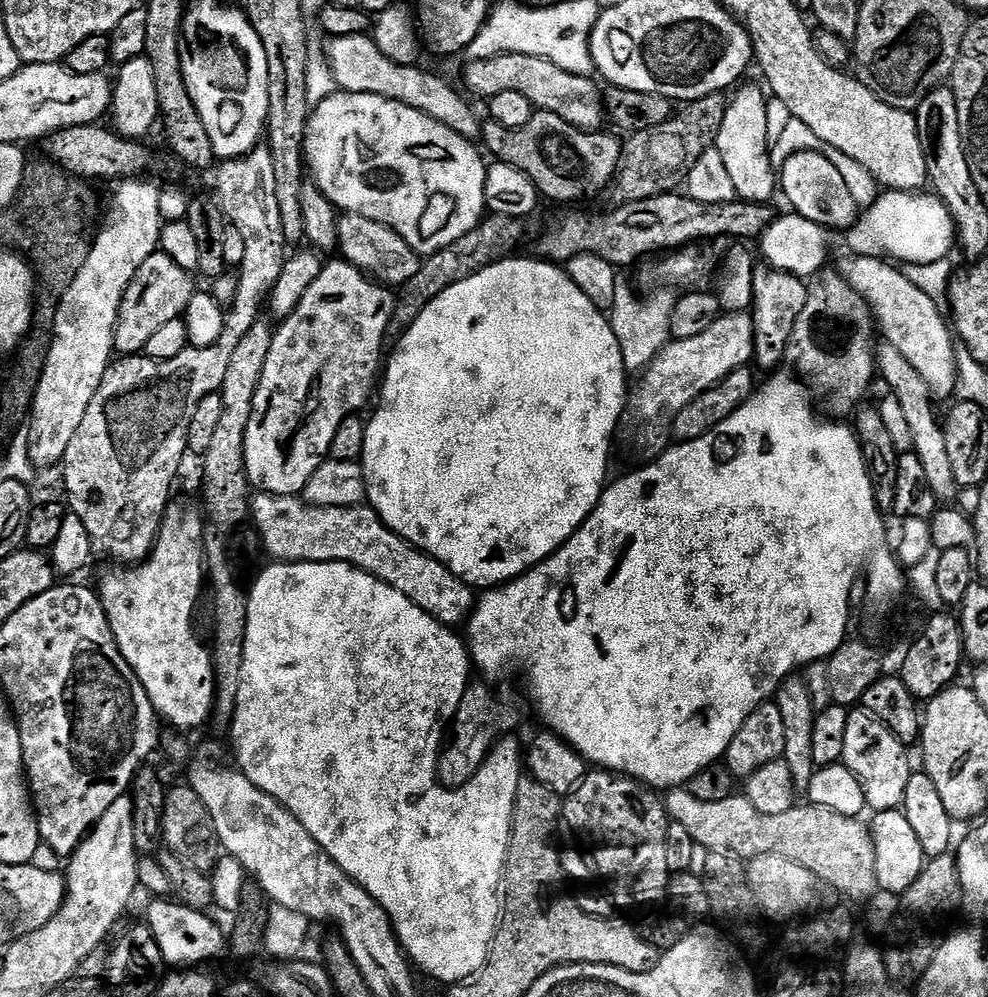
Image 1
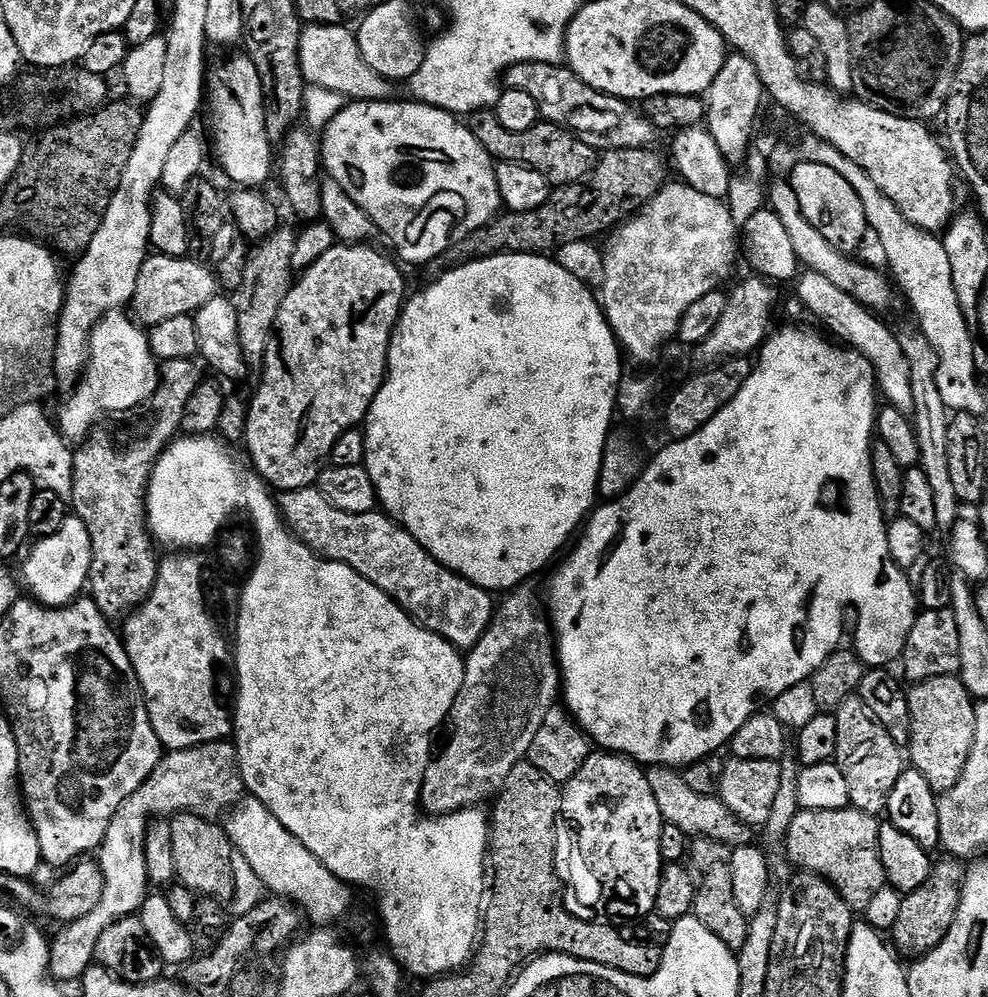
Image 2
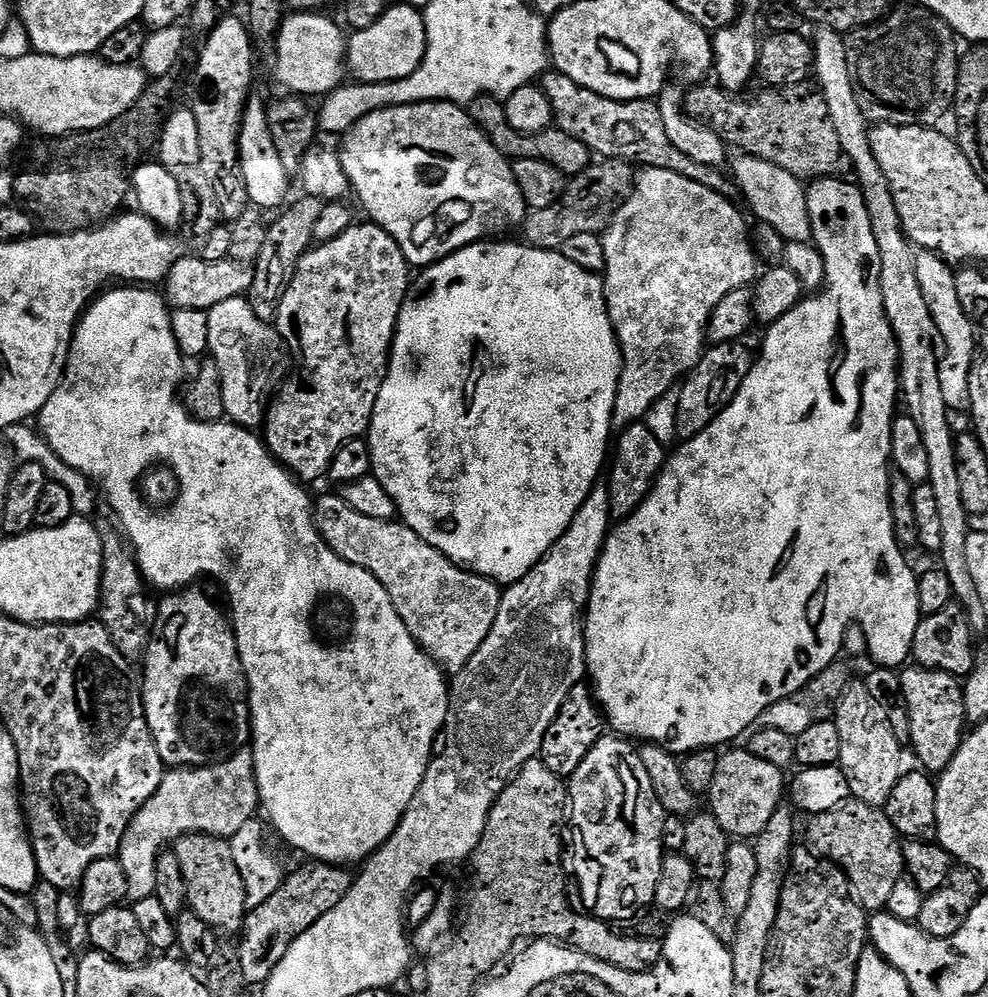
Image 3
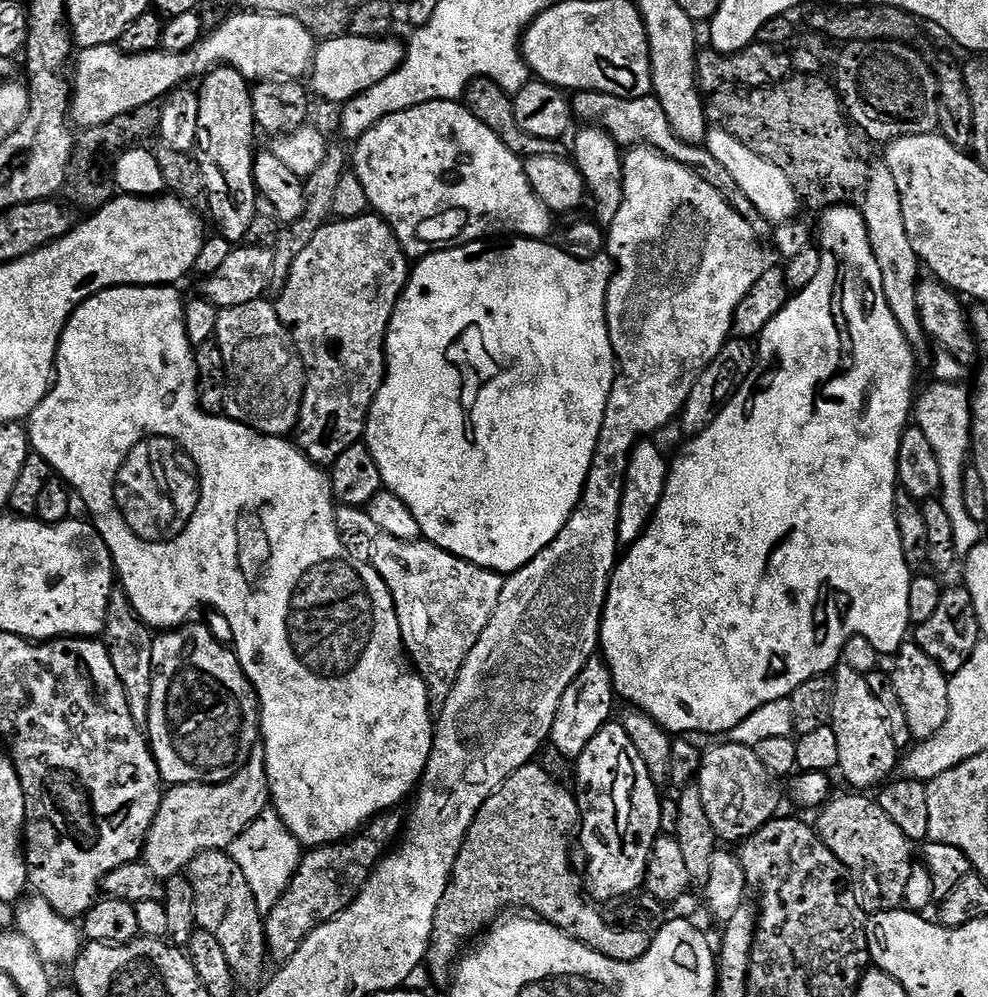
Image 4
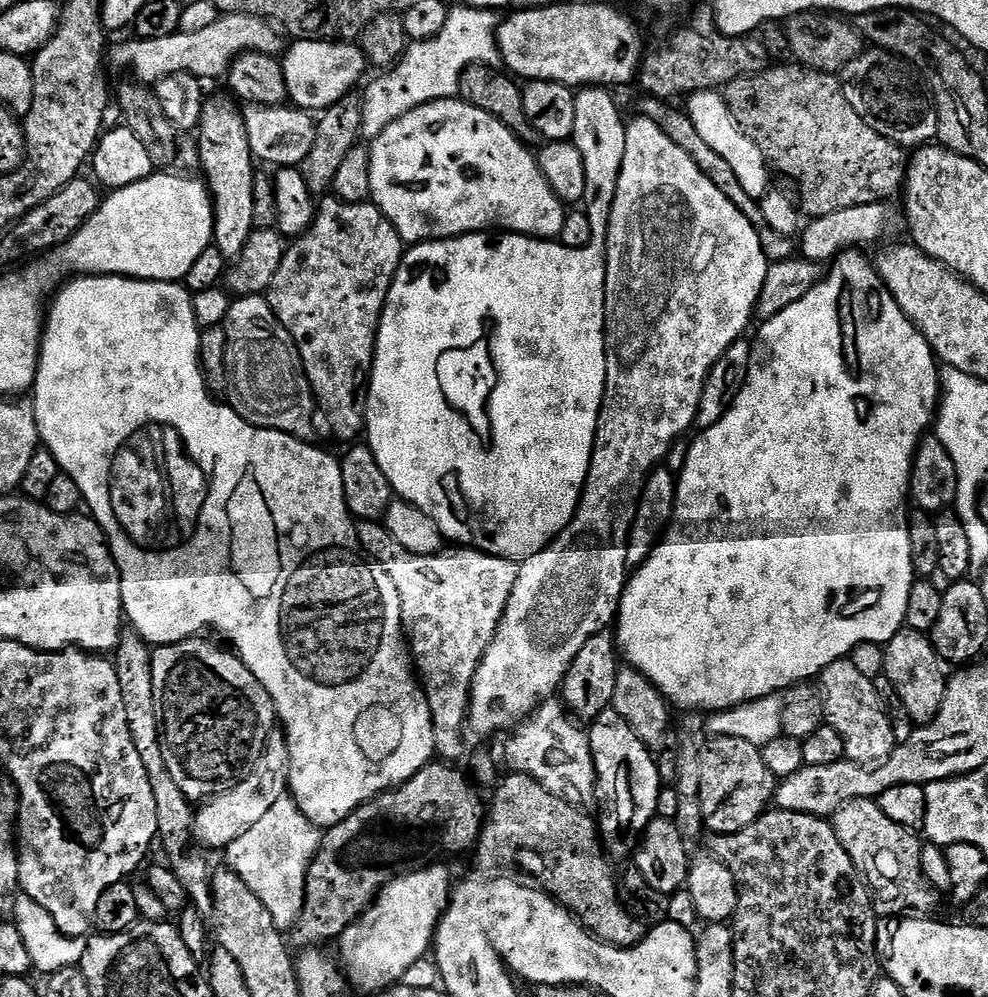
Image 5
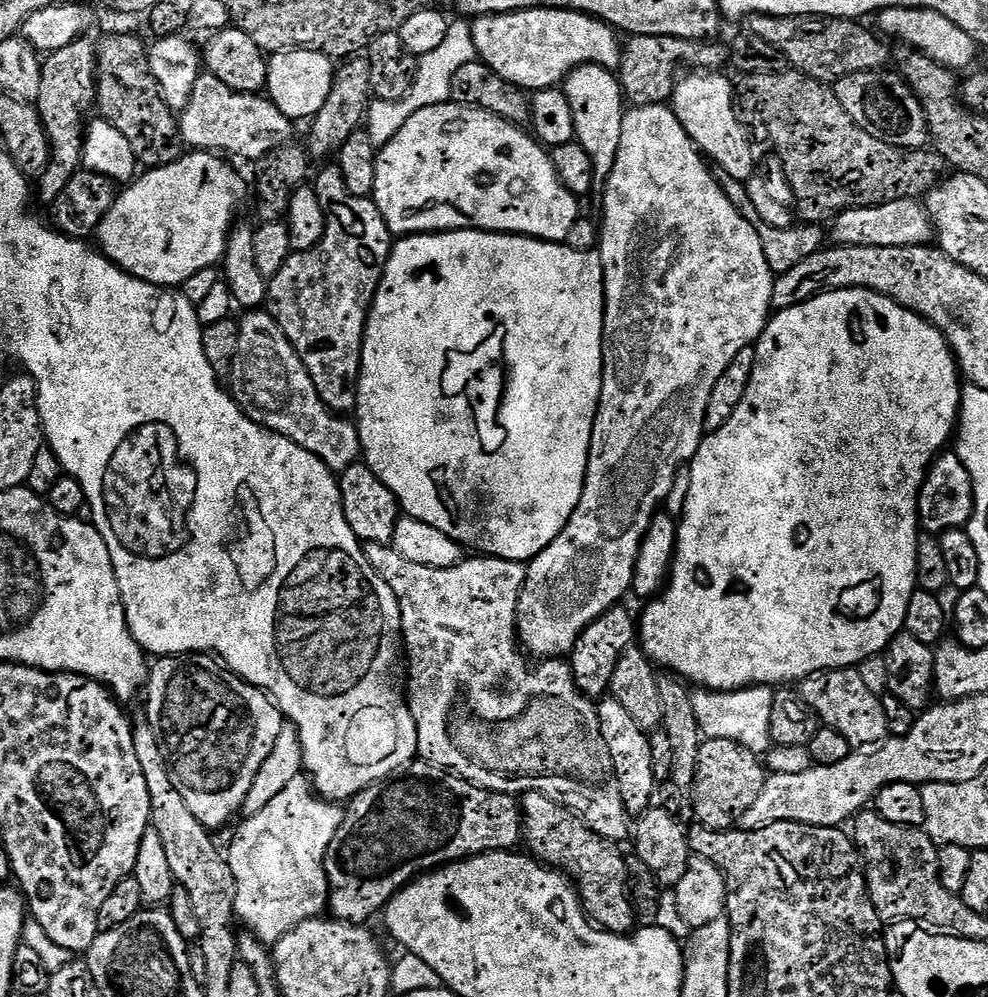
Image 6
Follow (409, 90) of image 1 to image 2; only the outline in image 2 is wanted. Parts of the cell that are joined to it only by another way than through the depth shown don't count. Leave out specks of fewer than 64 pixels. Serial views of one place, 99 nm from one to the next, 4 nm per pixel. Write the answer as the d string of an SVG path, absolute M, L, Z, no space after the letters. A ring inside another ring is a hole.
M314 24L300 33L300 65L305 81L313 88L329 88L349 101L388 100L393 81L387 80L374 66L362 58L360 42L355 31L339 24Z

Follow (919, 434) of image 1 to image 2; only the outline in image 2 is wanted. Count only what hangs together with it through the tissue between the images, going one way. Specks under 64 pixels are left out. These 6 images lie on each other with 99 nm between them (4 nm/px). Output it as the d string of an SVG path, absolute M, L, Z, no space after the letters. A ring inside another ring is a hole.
M804 270L799 273L795 281L796 292L800 295L802 303L808 307L812 316L817 316L826 327L829 333L834 332L842 336L851 347L861 352L870 362L872 374L876 377L876 387L879 395L884 396L889 405L897 408L899 412L911 413L914 406L914 394L910 391L910 364L906 362L906 354L902 354L899 335L891 332L873 309L865 308L859 304L846 290L838 290L830 278L811 270Z

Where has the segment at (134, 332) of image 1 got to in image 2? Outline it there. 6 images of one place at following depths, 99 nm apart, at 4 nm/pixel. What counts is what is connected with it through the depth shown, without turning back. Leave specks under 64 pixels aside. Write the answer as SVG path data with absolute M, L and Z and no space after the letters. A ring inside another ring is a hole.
M152 254L145 260L138 274L138 286L131 302L131 307L140 311L139 319L145 325L155 326L170 318L192 316L202 306L206 306L206 302L217 299L218 277L215 271L192 259Z

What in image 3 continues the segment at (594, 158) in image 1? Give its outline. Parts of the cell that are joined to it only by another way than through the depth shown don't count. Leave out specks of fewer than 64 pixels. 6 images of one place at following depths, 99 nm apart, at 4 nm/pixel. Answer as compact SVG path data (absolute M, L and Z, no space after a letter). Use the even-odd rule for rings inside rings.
M492 96L474 98L466 105L466 111L469 118L484 131L488 141L503 156L507 156L509 161L534 158L538 162L550 162L550 166L554 166L554 170L558 170L565 178L582 174L593 163L594 153L592 149L587 148L582 142L578 142L578 138L566 134L555 126L546 129L545 132L530 134L529 136L524 136L521 132L515 132L510 126L510 122L506 122L503 103L495 100Z

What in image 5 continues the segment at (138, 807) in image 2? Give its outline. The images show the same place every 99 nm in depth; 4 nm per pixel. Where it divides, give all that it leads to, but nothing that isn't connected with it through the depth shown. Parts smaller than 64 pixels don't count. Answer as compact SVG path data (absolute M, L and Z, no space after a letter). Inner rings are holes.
M273 730L264 747L264 755L258 757L254 770L249 771L240 783L221 796L201 803L195 809L192 821L192 838L201 849L227 850L250 826L255 826L268 813L270 806L288 792L288 739L283 731ZM204 847L204 848L203 848Z

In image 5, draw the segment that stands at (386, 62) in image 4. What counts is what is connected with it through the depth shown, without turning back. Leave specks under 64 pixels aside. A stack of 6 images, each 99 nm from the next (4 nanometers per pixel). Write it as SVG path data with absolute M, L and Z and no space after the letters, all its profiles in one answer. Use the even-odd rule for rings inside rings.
M297 40L289 43L282 56L288 100L297 109L316 114L353 91L352 87L364 76L364 52L352 42L331 40Z

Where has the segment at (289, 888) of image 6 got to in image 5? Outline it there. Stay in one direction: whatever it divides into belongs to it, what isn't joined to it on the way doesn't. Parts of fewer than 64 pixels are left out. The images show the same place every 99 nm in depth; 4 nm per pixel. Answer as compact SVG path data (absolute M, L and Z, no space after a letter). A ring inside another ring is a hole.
M286 794L278 798L278 802L270 806L268 813L255 826L250 826L250 830L246 830L246 834L242 834L242 838L235 840L226 850L227 867L236 872L238 878L242 878L246 886L250 886L250 890L254 890L258 902L262 902L262 906L266 908L274 926L278 929L291 930L296 925L300 911L304 908L304 887L308 877L308 868L320 848L321 835L321 829L312 824L306 818L306 814L298 810L296 801L291 795Z

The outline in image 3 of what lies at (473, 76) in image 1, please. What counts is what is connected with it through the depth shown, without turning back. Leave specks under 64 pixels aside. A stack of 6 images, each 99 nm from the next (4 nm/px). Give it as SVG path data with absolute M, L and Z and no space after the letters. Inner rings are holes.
M555 70L544 73L542 87L546 98L550 98L555 127L578 138L578 142L592 149L597 157L626 160L637 165L640 163L644 168L670 170L674 174L682 174L682 178L690 178L714 190L719 196L732 198L737 195L735 183L727 175L724 177L725 173L721 169L702 166L702 162L686 158L686 154L682 154L682 150L678 150L678 146L670 142L660 105L655 99L611 100L602 94L594 94L594 90L578 86L574 78L566 78L566 74Z

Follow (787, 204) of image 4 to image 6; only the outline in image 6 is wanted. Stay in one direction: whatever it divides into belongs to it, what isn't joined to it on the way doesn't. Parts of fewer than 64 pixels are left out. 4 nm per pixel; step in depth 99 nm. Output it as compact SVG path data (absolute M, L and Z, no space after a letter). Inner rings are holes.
M697 71L681 79L672 90L670 107L686 130L692 143L716 168L726 170L735 180L747 182L754 175L756 160L752 157L753 141L735 116L734 84L724 74Z

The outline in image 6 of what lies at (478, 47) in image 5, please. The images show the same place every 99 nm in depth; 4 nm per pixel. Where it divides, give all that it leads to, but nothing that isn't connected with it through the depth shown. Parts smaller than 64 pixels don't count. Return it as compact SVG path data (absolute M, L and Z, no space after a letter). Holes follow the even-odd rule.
M464 18L453 19L449 23L448 33L446 39L442 41L442 46L438 46L438 50L434 50L434 54L419 57L414 86L406 94L406 98L401 100L373 99L368 108L366 121L366 130L370 134L372 145L378 150L383 148L386 142L390 142L390 138L394 138L394 134L398 134L398 130L402 130L402 126L406 122L406 118L410 118L410 114L414 114L418 110L426 110L426 106L449 103L454 74L458 74L458 70L462 66L466 66L466 62L477 59L477 56L476 43L472 37L472 24Z

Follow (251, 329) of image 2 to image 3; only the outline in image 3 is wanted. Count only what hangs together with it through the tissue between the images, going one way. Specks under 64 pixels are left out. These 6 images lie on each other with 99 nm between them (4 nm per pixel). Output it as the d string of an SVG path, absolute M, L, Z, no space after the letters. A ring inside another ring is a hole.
M304 194L301 197L301 200L293 199L277 215L281 216L276 221L273 219L269 223L266 246L262 246L262 254L252 268L252 285L246 294L246 299L254 310L254 314L258 314L258 318L269 322L275 321L284 291L292 281L292 275L296 272L298 262L304 257L304 253L313 247L314 226L317 225L318 218L324 209L325 201L316 195Z

